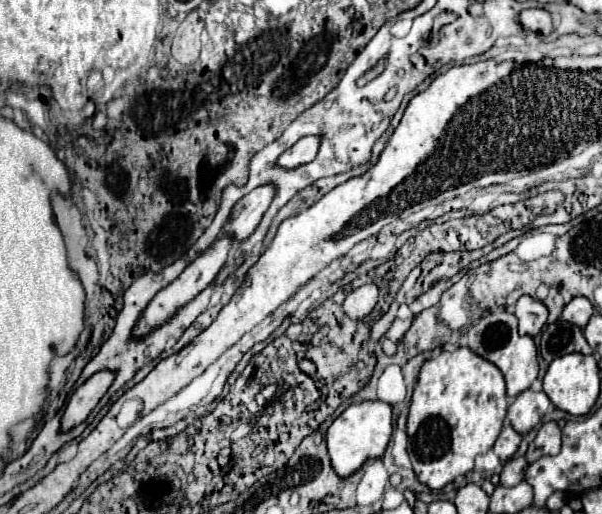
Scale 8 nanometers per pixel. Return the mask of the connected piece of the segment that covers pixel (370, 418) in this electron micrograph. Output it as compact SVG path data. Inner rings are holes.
M363 401L363 403L353 403L349 405L327 429L325 441L327 441L327 451L331 457L331 467L339 477L349 477L367 459L377 459L383 457L389 439L393 431L393 421L391 421L391 407L383 401Z

